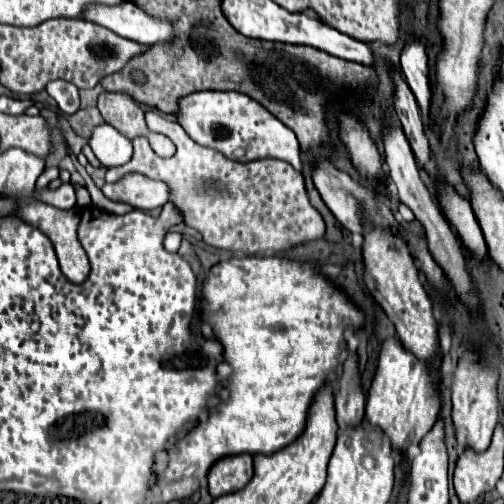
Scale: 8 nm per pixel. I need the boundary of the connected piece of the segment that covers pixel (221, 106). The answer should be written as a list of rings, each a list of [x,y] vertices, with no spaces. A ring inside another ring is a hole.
[[[214,90],[194,92],[180,100],[178,122],[184,126],[184,130],[194,142],[210,146],[228,156],[230,160],[250,162],[258,158],[278,158],[302,172],[300,146],[296,134],[246,94]]]

